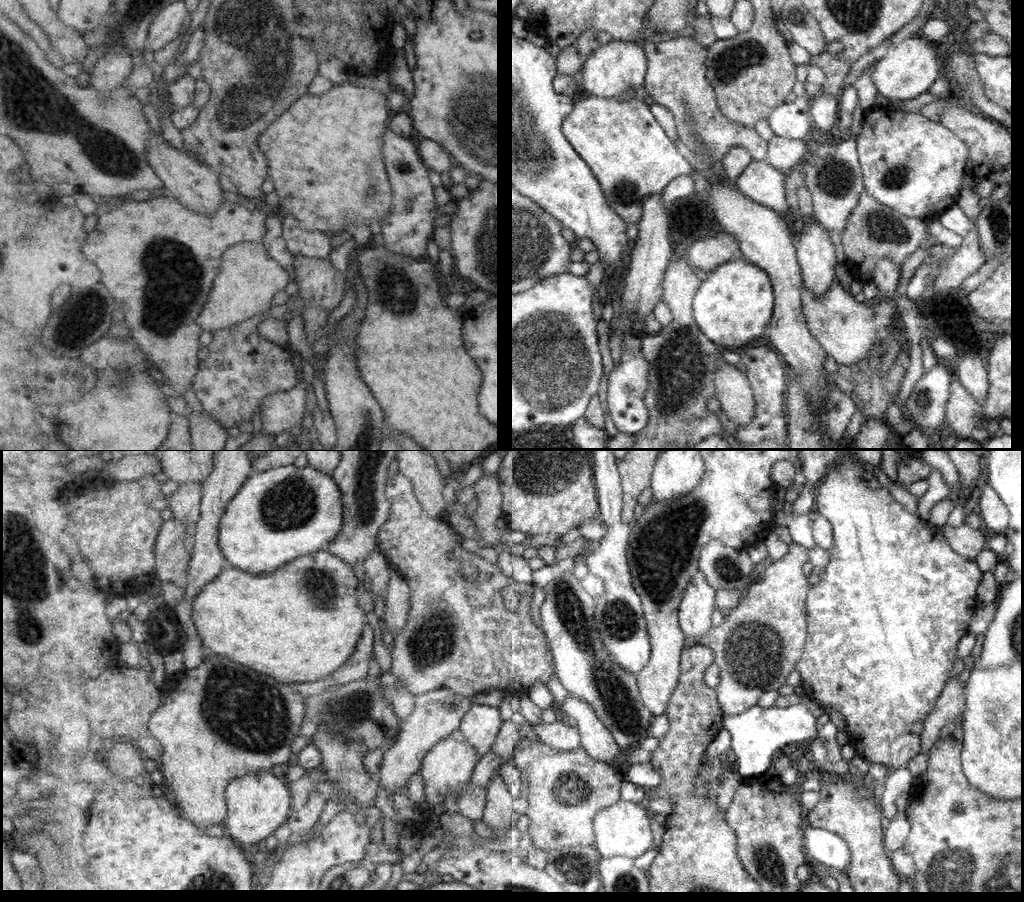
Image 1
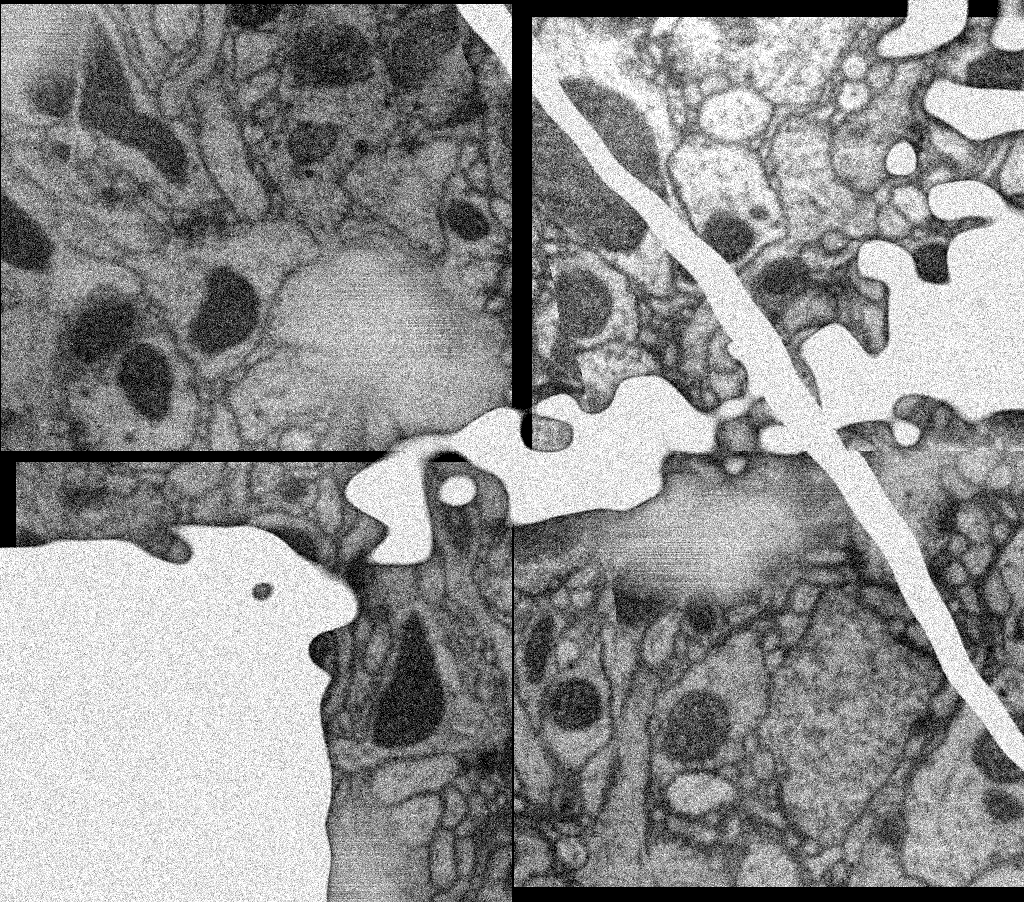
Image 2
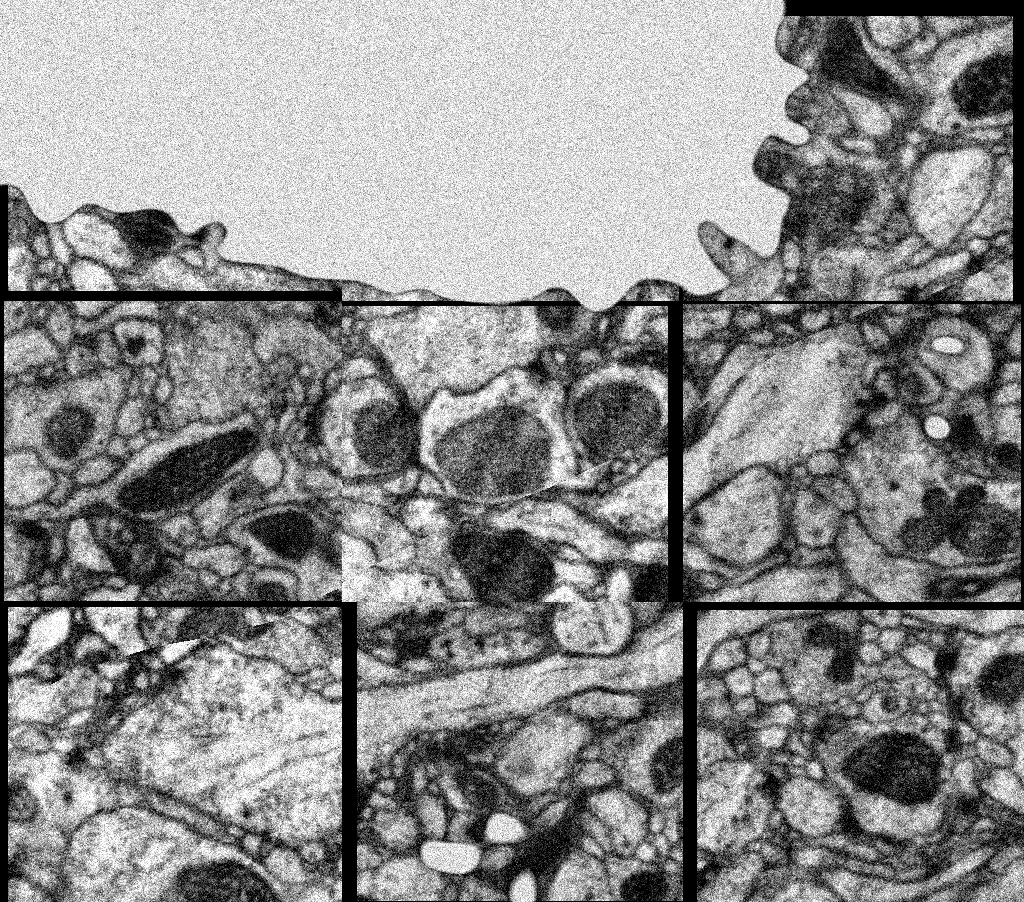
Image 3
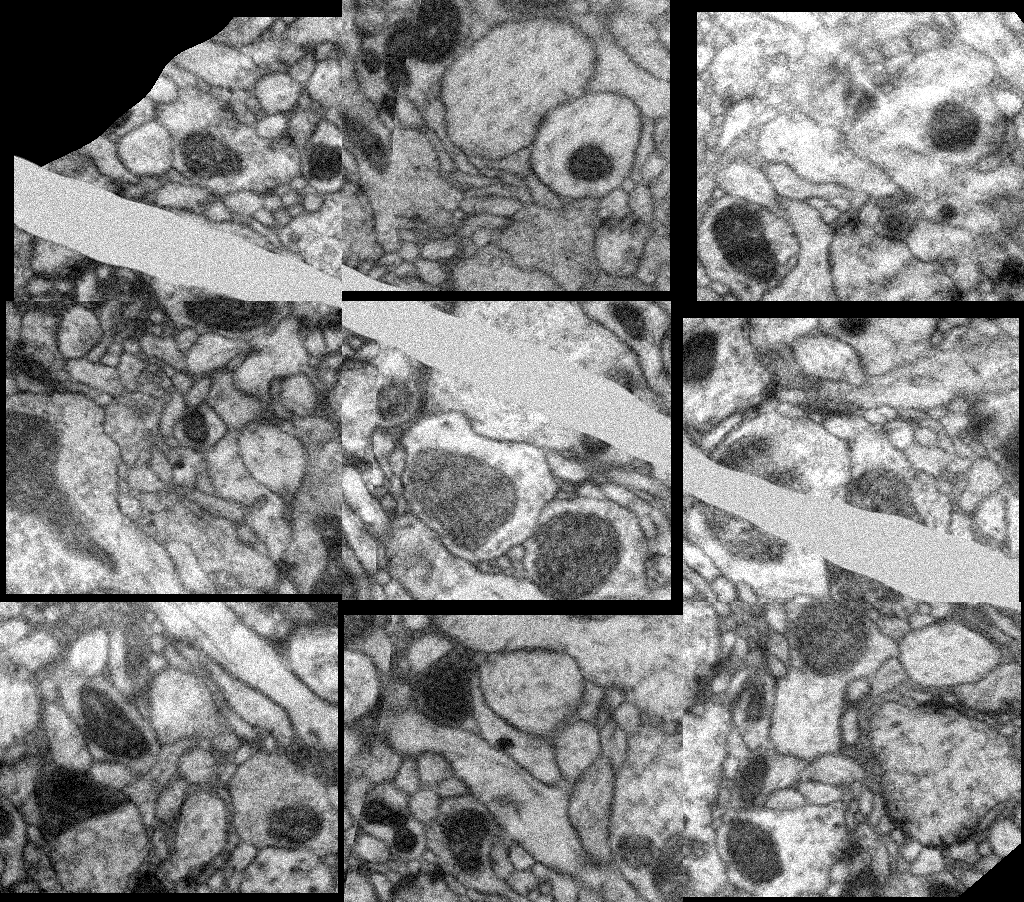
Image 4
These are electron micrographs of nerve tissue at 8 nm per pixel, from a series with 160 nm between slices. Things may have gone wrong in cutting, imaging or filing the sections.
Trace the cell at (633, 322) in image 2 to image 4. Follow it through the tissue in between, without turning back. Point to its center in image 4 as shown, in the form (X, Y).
(585, 547)

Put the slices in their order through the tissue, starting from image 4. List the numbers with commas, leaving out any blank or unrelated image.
4, 3, 1, 2

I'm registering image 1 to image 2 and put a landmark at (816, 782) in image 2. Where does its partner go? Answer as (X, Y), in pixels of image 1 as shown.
(872, 698)

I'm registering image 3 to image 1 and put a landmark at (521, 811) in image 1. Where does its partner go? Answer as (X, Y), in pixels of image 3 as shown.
(56, 377)

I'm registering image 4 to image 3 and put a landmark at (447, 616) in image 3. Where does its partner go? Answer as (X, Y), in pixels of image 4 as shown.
(258, 550)

